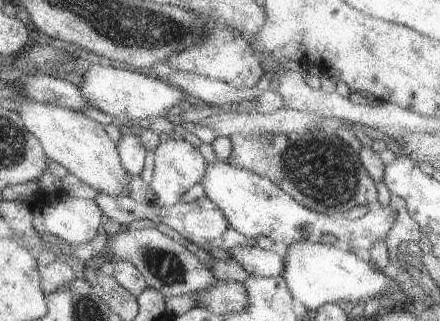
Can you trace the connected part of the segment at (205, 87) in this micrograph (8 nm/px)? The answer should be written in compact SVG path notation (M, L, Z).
M172 71L168 75L168 81L184 94L203 101L205 107L212 107L212 109L222 104L229 105L232 102L251 100L260 96L262 92L257 85L245 89L235 89L221 80L184 71Z

